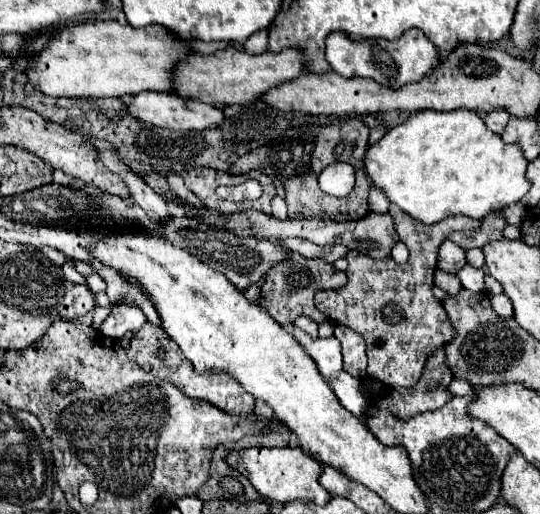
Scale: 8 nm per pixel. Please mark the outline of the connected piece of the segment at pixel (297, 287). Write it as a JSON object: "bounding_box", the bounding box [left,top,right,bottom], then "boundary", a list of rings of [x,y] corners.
{"bounding_box":[245,251,347,325],"boundary":[[[287,251],[287,257],[283,259],[283,263],[273,265],[259,279],[259,283],[245,289],[245,297],[249,301],[253,301],[255,305],[261,305],[281,325],[293,323],[301,315],[313,319],[315,323],[323,323],[323,321],[327,321],[327,317],[321,311],[317,311],[317,307],[313,303],[315,291],[319,291],[319,289],[339,289],[339,287],[345,285],[345,281],[347,281],[345,273],[337,271],[333,265],[325,263],[323,259],[307,259],[307,257],[299,255],[297,251]]]}

